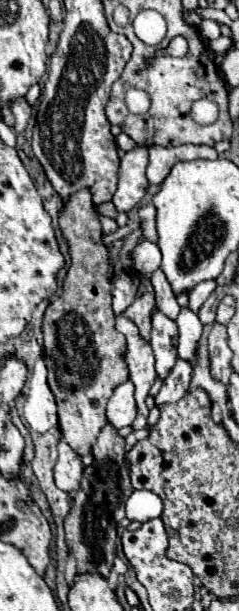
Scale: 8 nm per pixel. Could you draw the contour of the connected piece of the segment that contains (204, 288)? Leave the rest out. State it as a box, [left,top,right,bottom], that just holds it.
[189,280,217,314]

